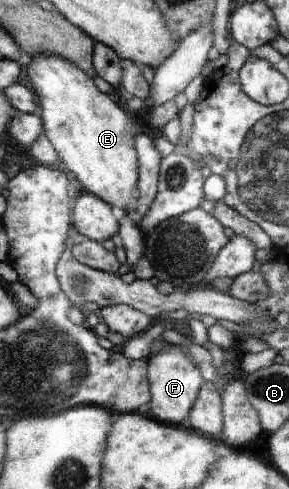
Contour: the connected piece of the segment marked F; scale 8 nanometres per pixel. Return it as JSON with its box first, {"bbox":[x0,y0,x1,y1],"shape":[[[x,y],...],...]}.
{"bbox":[147,343,203,426],"shape":[[[166,343],[165,346],[156,353],[148,357],[149,373],[151,383],[151,406],[147,413],[153,418],[168,423],[171,426],[184,426],[193,412],[194,405],[197,404],[199,390],[202,390],[203,380],[199,370],[183,354],[179,345]]]}

